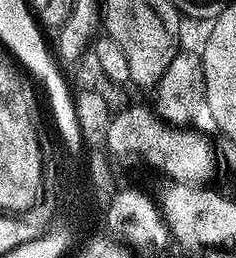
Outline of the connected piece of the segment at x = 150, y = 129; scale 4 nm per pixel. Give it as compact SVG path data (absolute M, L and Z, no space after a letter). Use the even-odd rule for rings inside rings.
M128 105L116 110L108 121L108 135L105 151L119 163L130 159L140 159L147 167L168 175L175 183L199 185L207 178L217 164L217 156L212 140L192 130L181 130L163 123L150 106L134 107Z

